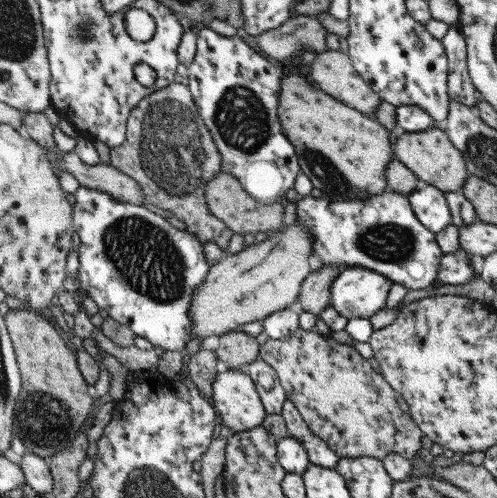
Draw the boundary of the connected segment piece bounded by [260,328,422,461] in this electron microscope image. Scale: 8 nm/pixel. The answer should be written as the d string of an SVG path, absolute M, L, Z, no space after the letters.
M299 328L289 339L270 338L261 350L260 358L269 363L279 375L287 398L295 403L303 418L310 424L315 435L321 437L339 458L368 456L382 461L389 453L395 453L412 460L421 448L421 430L397 406L395 392L385 379L371 370L369 362L361 358L349 345L338 344L328 335L316 330Z

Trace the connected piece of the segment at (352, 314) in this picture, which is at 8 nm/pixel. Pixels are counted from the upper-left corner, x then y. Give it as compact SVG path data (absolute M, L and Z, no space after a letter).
M360 267L343 268L329 288L329 305L345 318L366 318L385 307L392 281Z

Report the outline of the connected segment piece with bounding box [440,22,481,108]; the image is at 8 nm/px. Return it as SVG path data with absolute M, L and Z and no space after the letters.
M451 23L440 41L447 60L446 94L448 99L474 108L475 101L479 101L481 96L468 76L466 44L459 24Z

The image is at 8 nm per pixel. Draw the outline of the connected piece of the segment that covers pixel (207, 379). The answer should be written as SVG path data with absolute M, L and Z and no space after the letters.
M199 350L193 356L188 357L188 375L193 378L193 382L199 386L199 390L207 398L212 398L213 383L219 375L217 360L216 351L211 350Z

